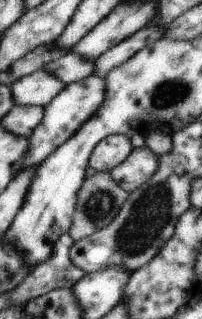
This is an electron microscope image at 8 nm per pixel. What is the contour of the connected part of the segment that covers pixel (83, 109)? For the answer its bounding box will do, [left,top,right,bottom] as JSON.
[23,75,106,168]

